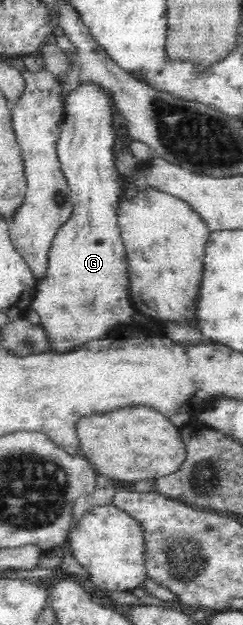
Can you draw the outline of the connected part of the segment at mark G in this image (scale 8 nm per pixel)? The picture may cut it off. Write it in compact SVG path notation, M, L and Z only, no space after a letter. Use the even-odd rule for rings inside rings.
M81 85L77 89L70 91L64 100L65 116L60 127L60 134L57 140L58 156L61 162L61 169L65 174L68 186L71 190L70 198L73 202L73 213L69 217L69 221L61 226L57 232L55 239L49 251L49 261L47 267L47 275L41 279L40 283L36 283L37 291L33 296L33 303L30 303L31 309L35 310L40 316L40 326L45 330L46 335L46 351L54 352L55 354L68 354L75 351L80 345L94 339L107 338L109 333L114 332L118 326L131 322L136 309L132 306L129 291L129 278L128 278L128 259L126 258L126 251L123 240L120 236L120 229L117 219L117 206L120 200L120 183L117 183L119 172L115 168L115 158L113 156L113 145L115 140L115 129L112 122L112 106L111 99L105 91L100 87L93 85Z

